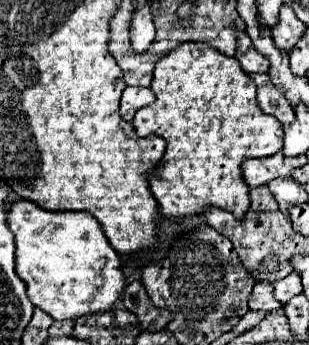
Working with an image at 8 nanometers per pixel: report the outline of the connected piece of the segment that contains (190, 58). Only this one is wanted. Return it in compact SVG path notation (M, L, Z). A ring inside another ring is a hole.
M182 43L156 63L150 89L156 95L156 101L142 107L134 115L132 125L140 137L158 135L166 139L166 153L156 167L156 175L150 175L152 193L160 203L162 215L180 221L184 217L202 215L208 207L218 207L230 211L236 219L244 219L250 207L250 187L244 183L242 163L250 157L278 153L284 137L280 121L258 107L254 81L240 69L240 63L234 57L226 57L206 43Z

